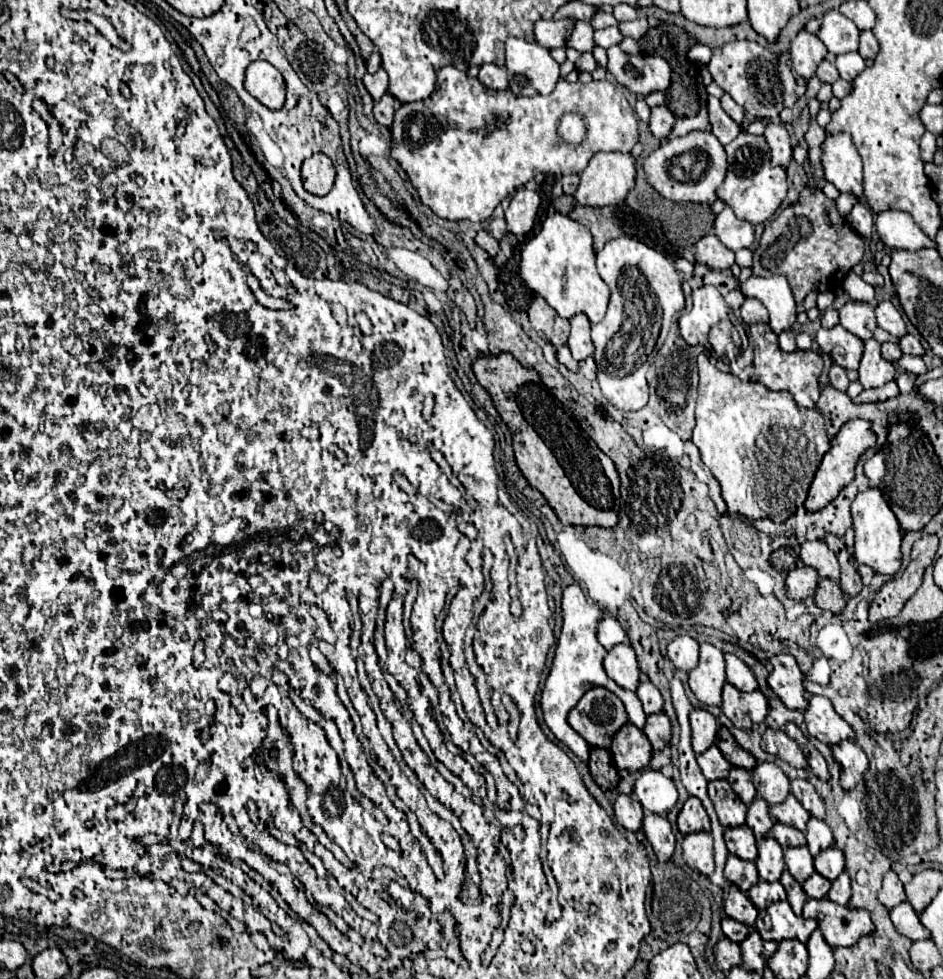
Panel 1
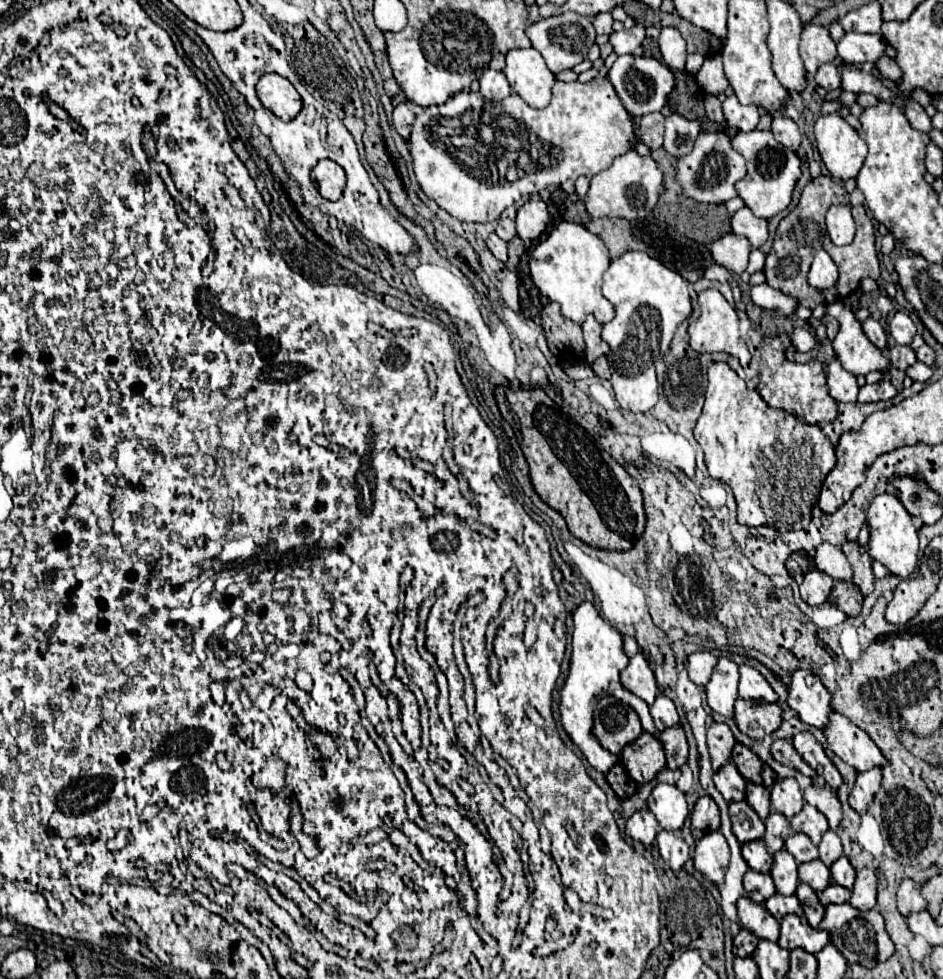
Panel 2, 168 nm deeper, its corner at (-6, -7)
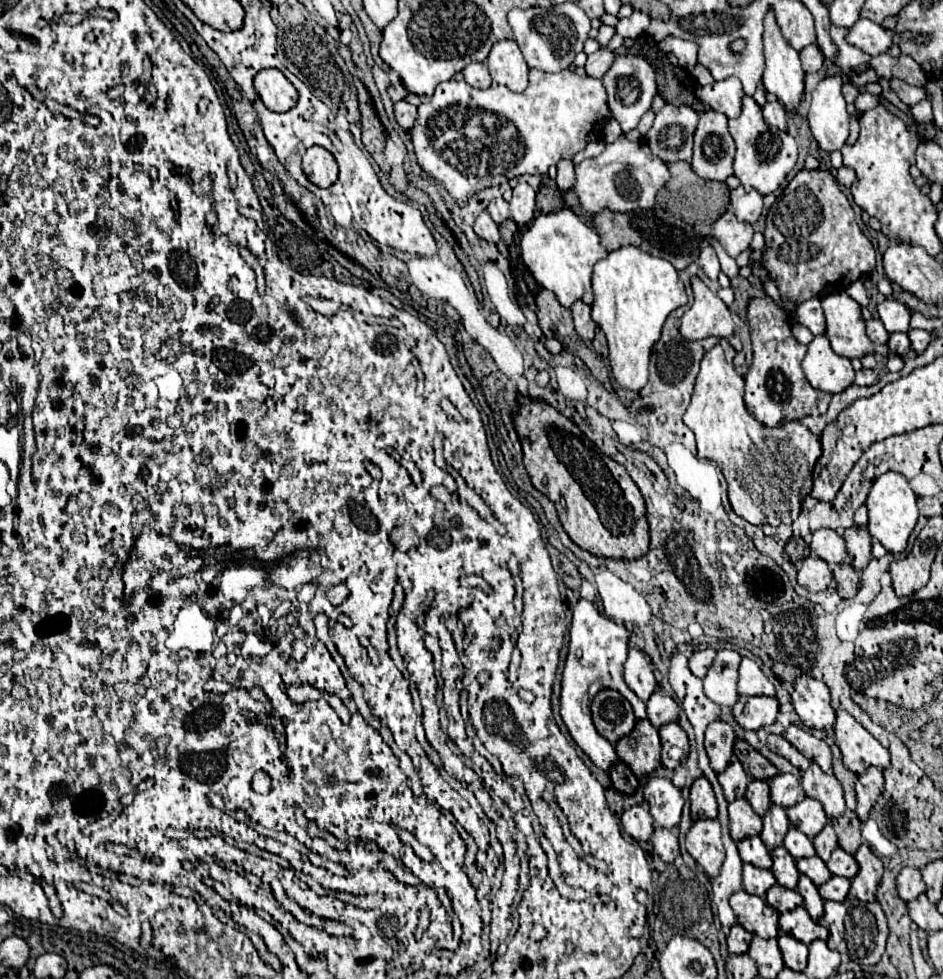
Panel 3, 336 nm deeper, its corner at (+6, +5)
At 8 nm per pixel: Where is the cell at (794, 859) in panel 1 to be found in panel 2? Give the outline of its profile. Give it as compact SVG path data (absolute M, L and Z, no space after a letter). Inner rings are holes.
M811 860L799 864L799 880L809 884L815 892L821 892L831 882L831 874L821 860Z

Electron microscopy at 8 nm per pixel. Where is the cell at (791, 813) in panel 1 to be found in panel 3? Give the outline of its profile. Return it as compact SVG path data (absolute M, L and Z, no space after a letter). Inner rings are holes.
M805 798L801 800L799 804L787 808L787 814L789 814L789 820L791 824L801 830L803 834L807 834L811 840L823 830L823 826L829 822L825 810L823 810L823 804L815 798Z

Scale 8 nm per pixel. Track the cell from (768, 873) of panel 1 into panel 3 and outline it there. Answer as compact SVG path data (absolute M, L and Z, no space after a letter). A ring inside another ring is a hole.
M779 846L777 850L771 850L771 856L773 856L771 872L775 874L777 882L785 888L795 888L797 880L799 880L799 870L797 870L791 854L783 846Z

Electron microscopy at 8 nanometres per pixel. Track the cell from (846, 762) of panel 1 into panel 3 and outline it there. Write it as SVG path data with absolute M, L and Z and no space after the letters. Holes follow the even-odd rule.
M871 766L865 776L857 778L855 790L857 790L857 816L861 822L865 822L869 818L869 812L875 808L879 796L885 790L883 772Z

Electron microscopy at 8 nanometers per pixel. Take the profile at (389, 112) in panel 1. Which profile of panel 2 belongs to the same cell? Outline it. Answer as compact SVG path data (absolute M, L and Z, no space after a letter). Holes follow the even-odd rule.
M401 102L401 104L397 104L397 106L393 108L393 126L395 126L395 130L397 130L405 140L409 138L413 118L415 118L415 114L409 110L409 106L407 106L405 102Z

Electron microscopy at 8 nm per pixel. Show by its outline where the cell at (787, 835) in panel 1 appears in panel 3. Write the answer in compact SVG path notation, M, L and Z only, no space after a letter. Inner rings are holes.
M789 828L789 834L785 836L785 842L783 846L789 850L789 854L799 860L799 858L807 858L807 856L813 856L815 854L815 848L813 848L813 842L797 828Z

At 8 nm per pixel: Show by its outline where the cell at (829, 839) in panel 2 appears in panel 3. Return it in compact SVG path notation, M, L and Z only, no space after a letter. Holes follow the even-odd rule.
M827 824L827 826L813 838L813 844L815 844L817 856L819 856L823 862L829 862L831 852L837 848L837 836L835 836L835 832L833 832L833 826Z

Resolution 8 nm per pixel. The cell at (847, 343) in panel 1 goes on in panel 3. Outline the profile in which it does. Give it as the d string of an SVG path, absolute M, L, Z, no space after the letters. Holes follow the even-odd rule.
M845 292L829 294L823 300L823 312L827 318L827 338L837 354L845 358L863 358L865 354L877 352L888 356L887 345L869 342L865 334L865 320L861 314L861 306L849 298Z

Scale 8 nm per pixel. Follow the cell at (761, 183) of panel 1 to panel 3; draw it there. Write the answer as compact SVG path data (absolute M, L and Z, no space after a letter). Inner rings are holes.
M743 96L741 100L741 114L733 120L729 120L729 132L737 144L737 156L735 156L735 176L741 180L745 190L759 190L763 196L775 192L787 178L787 174L793 170L797 162L797 142L791 134L781 132L777 128L771 128L763 122L761 106L751 98Z

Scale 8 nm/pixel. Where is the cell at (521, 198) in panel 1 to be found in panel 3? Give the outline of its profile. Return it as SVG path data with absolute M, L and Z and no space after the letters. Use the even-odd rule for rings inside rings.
M519 182L513 188L511 198L511 218L517 222L517 226L525 226L535 212L535 190L527 182Z

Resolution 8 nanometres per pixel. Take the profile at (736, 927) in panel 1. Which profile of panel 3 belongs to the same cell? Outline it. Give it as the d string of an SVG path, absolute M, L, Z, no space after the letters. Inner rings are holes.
M735 924L731 928L731 934L727 936L727 944L729 944L729 952L731 954L745 954L749 950L749 942L751 942L753 934L749 934L743 926Z

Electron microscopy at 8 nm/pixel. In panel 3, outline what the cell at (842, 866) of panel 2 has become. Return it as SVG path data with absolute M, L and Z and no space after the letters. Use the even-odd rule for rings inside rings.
M843 848L833 850L827 868L829 868L835 876L845 876L845 878L853 878L853 876L859 872L857 860L855 860L851 854L847 854Z

